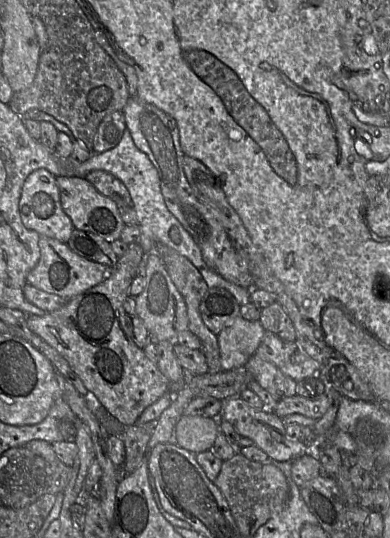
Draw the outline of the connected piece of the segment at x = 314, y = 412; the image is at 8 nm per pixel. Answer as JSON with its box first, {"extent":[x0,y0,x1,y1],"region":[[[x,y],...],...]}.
{"extent":[273,394,329,420],"region":[[[322,394],[317,398],[305,398],[295,395],[278,400],[273,413],[280,418],[300,414],[318,420],[327,412],[328,408],[329,400],[326,394]]]}

